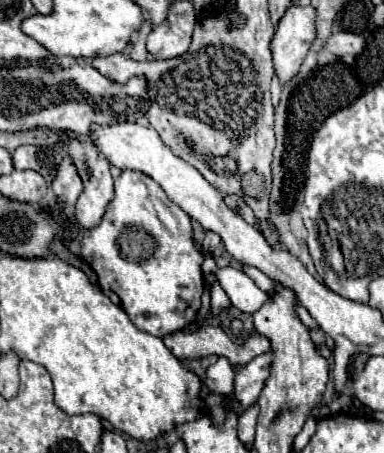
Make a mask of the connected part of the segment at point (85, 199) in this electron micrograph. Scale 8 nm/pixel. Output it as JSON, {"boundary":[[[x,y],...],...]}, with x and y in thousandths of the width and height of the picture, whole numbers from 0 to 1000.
{"boundary":[[[182,311],[177,338],[214,391],[219,422],[198,444],[198,488],[214,506],[255,501],[281,448],[297,439],[297,400],[286,386],[281,351],[250,329],[245,316]]]}

